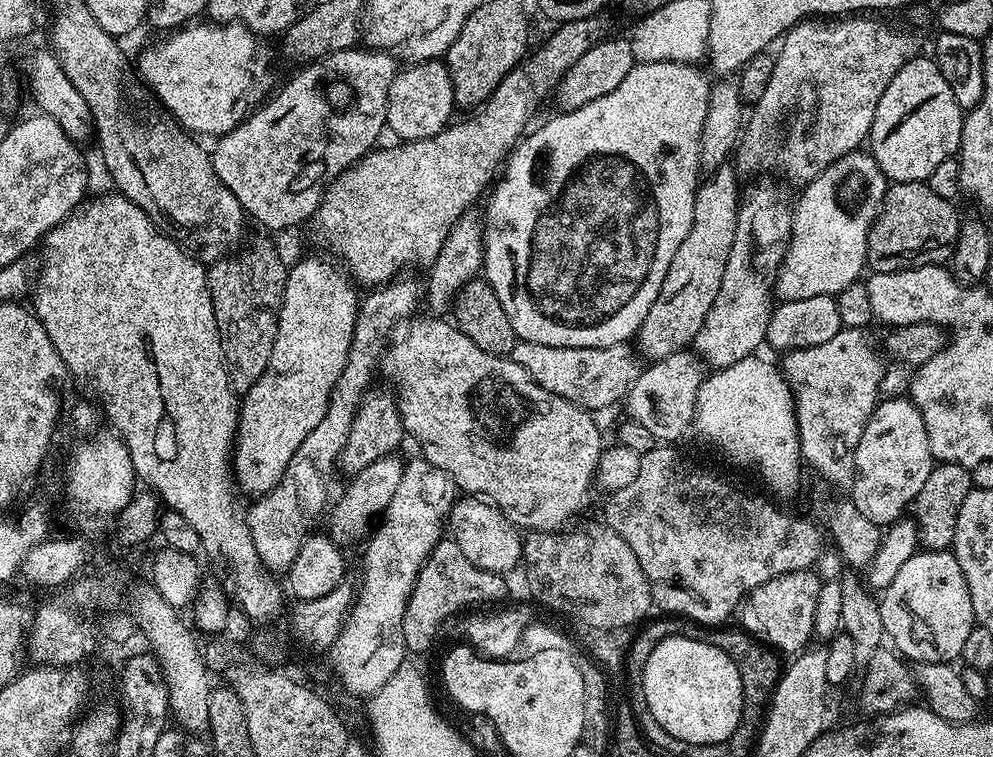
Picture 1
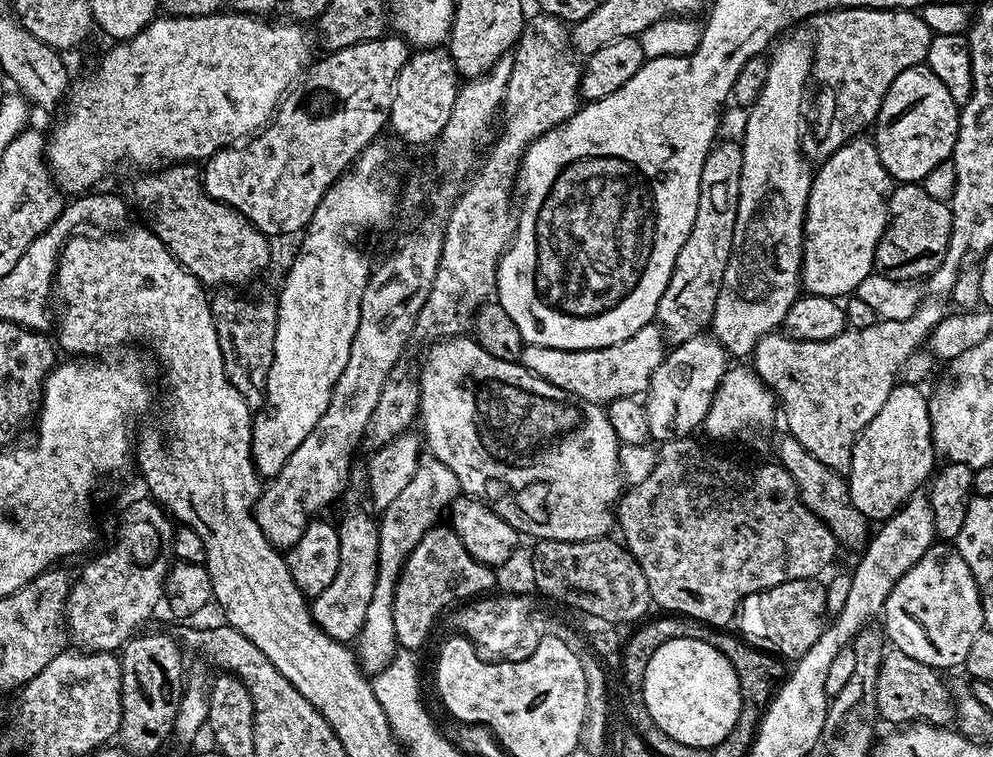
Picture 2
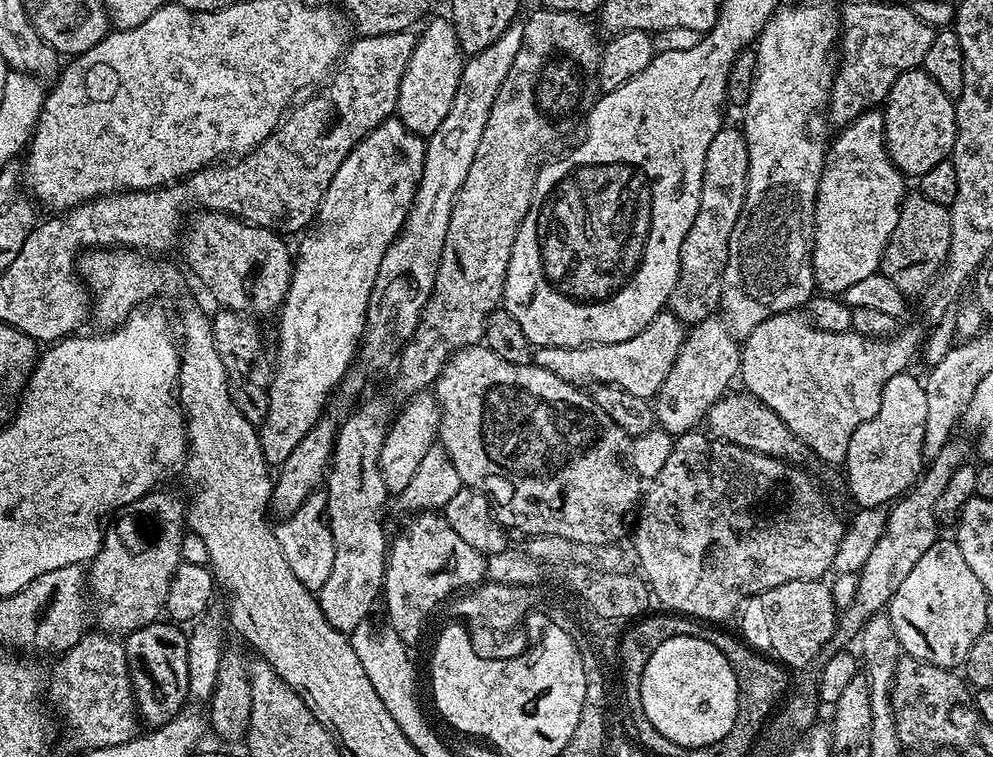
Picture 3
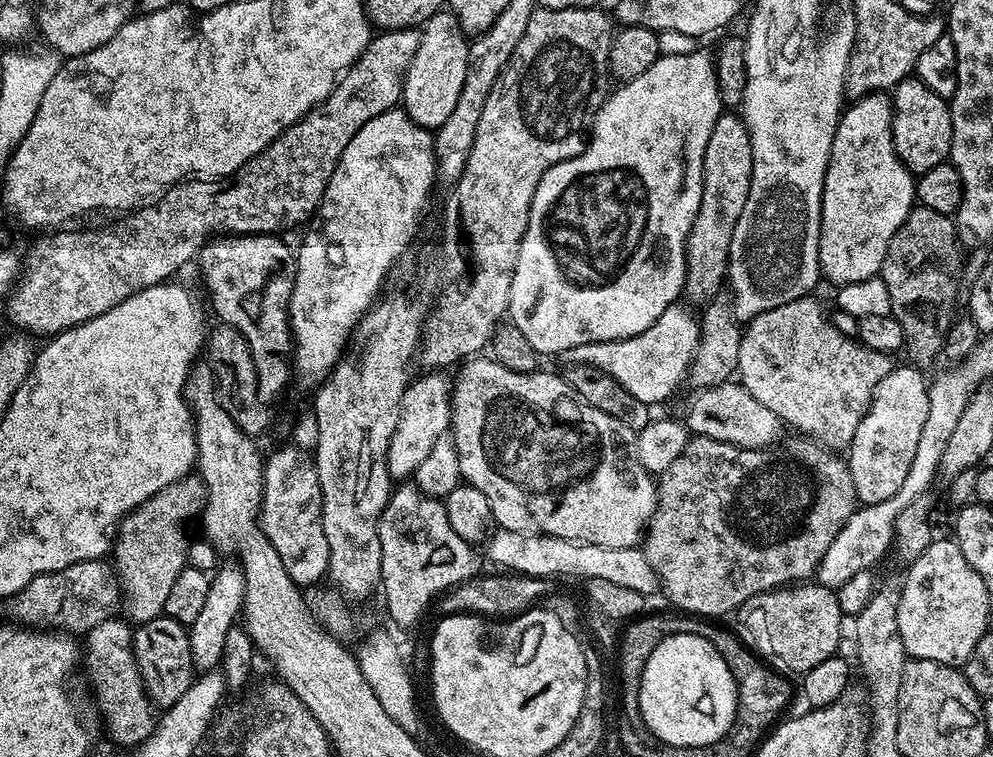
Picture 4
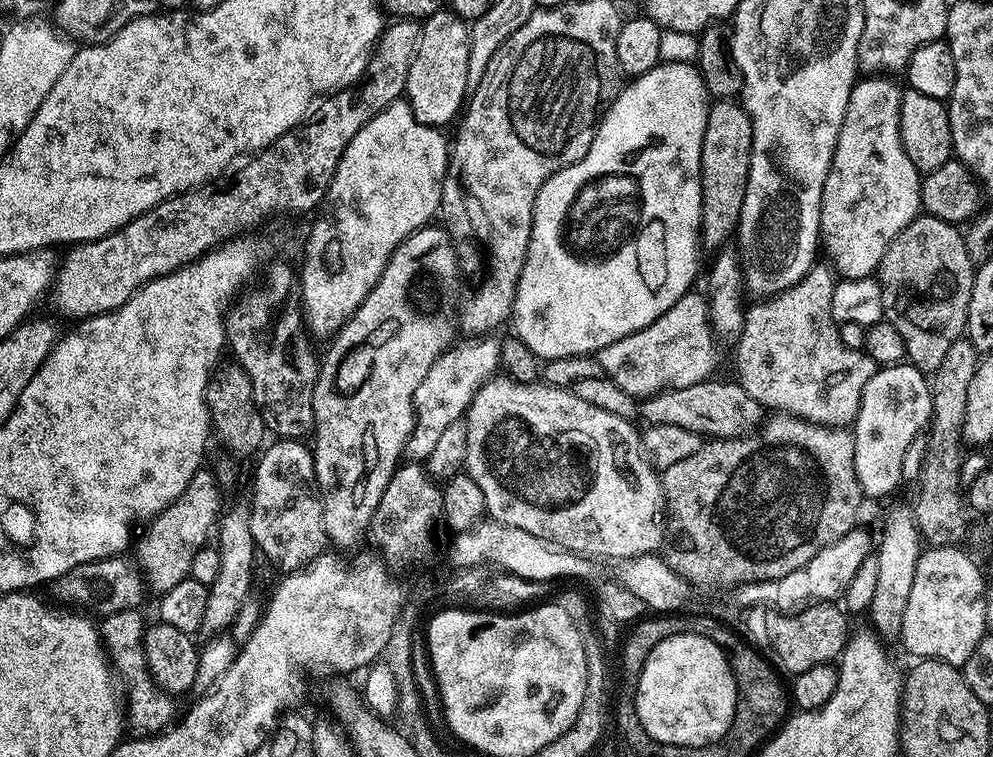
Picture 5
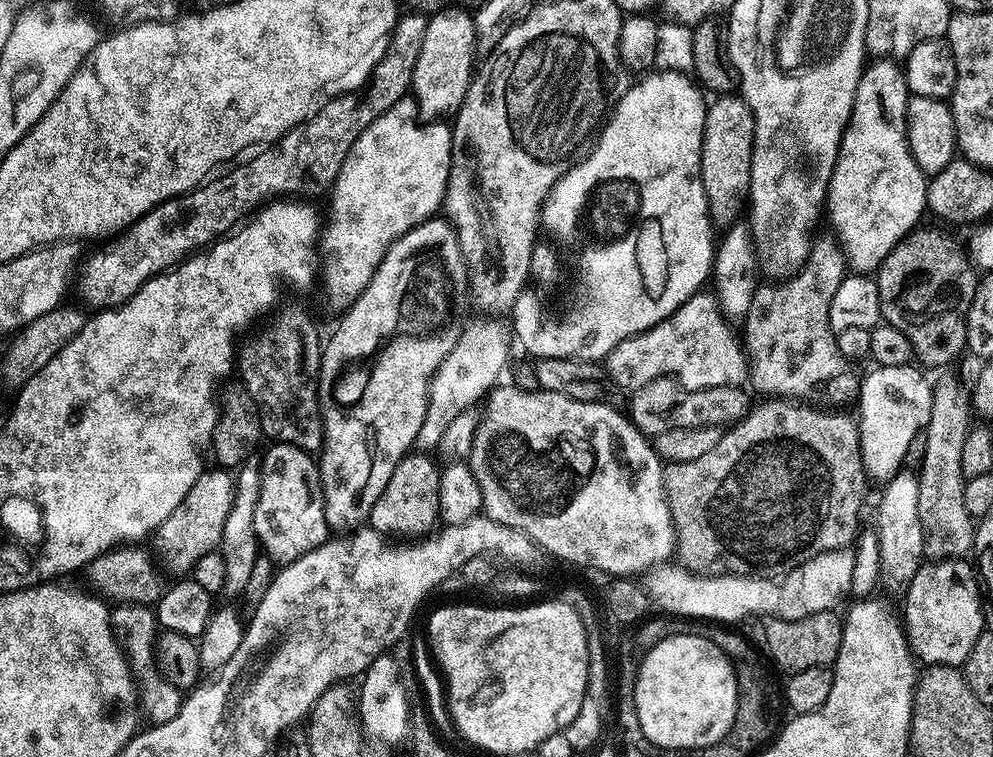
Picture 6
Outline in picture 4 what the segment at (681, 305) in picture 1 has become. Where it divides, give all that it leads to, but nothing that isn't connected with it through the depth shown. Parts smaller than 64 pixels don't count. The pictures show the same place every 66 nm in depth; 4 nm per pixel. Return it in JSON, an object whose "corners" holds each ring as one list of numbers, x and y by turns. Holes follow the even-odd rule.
{"corners":[[722,114,718,122,714,122,714,130,710,130,710,142,706,142,702,202,684,247,683,295,689,296,687,299,693,305,703,306,721,295,728,275,730,238,734,238,734,226,738,226,738,218,742,218,742,206,746,206,750,194,751,177,752,139,748,127,739,115]]}

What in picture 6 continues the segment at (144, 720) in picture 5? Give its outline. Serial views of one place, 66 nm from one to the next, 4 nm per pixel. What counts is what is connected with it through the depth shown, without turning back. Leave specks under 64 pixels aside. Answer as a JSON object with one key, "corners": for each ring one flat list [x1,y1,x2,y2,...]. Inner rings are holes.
{"corners":[[118,604,111,609,112,633,120,644,124,658,128,662,128,668,132,671,132,678,136,681,138,693,138,708,141,713,149,716,152,724,165,724,174,718,174,714,180,712,182,703,181,689,172,685,156,662,156,640,158,625,155,611,147,604]]}

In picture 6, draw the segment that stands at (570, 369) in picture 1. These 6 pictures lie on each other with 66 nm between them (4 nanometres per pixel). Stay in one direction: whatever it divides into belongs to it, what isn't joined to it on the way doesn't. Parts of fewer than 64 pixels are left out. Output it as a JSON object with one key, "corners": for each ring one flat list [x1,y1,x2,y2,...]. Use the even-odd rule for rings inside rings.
{"corners":[[701,290,695,292,689,300,682,302,674,314,670,314,662,322,658,322,645,332,623,340,614,346,612,353,606,357,608,364,607,379,620,388,635,390,642,388,655,380,671,378,682,388,713,388,714,386,740,386,748,380,748,357,742,347,741,341,732,333,733,328,720,313,720,304,711,291]]}

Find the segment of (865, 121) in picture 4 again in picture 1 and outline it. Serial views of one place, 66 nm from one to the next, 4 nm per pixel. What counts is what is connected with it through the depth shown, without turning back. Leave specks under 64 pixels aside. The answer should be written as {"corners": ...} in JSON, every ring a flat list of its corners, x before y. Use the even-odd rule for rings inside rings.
{"corners":[[857,150,848,152,838,162,826,166,818,178,799,189,800,197,794,200,792,210,792,233,788,239,788,248,784,251,784,261,776,269,774,292,781,301,798,298,818,298,835,296,861,279,860,271,865,271,868,263,868,235,874,222,880,203,889,186,889,179,882,174,878,162,871,151]]}

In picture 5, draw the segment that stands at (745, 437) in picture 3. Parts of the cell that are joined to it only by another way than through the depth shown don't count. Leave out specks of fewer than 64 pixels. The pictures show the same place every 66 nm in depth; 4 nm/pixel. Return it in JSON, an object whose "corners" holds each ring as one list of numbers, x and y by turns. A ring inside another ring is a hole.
{"corners":[[709,378,685,388,669,388,657,396,647,397,640,405,641,417,648,424,682,426,682,430,698,432,704,438,731,440,751,433,756,419,762,415,760,405,750,398,750,394,746,394,740,383,727,384,716,379]]}

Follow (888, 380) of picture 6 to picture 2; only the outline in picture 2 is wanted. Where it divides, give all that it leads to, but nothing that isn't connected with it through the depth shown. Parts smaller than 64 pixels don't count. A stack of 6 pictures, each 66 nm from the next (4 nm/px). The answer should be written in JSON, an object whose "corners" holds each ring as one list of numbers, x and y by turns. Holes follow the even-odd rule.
{"corners":[[897,383,892,389,886,406,862,430,852,451,852,465,848,467,846,479,852,505,872,522,883,522,893,516,914,493,929,483,938,464,938,453,932,446,932,423,928,413,928,396,920,393,915,384]]}

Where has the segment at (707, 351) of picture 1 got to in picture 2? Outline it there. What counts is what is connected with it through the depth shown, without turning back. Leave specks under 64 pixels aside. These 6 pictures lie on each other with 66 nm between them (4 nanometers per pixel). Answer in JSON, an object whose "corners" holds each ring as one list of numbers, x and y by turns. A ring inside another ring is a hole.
{"corners":[[787,36,771,49,766,86,762,86,758,102,746,112,748,121,744,124,742,139,742,182,738,218,734,222,734,246,726,274,722,274,722,290,718,290,718,302,710,325,711,335,732,358,751,357,757,342,783,325,790,306,802,292,800,267,804,253,804,219,814,168,808,165,800,149,800,107,804,104,804,87,810,84,812,76,812,44,800,36]]}

